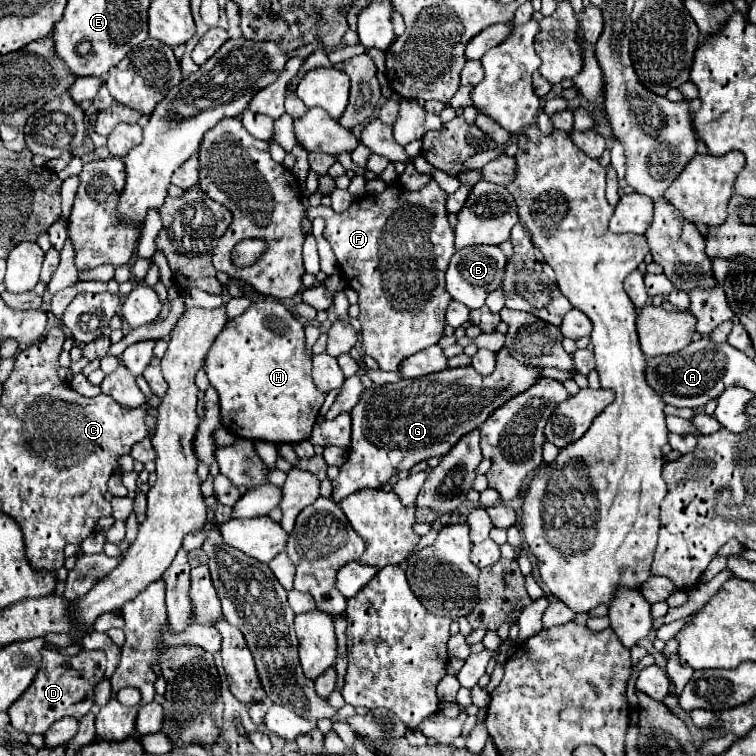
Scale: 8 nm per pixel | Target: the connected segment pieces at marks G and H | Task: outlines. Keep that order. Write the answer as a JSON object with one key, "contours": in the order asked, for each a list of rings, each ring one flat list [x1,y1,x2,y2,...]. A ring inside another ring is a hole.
{"contours":[[[506,347,496,353,496,369,492,375,480,375,474,371,472,365,444,369,432,375,424,375,418,379,402,379,398,383,388,383,382,387,366,389,352,409,352,447,348,461,340,467,340,475,332,485,332,499,338,503,348,495,362,491,362,489,382,489,384,483,390,481,392,475,400,471,410,471,416,463,426,461,430,457,446,455,470,429,478,429,498,407,502,407,508,399,524,393,542,377,540,367,522,365,516,361]],[[260,299,246,313,226,323,226,329,216,337,204,361,210,385,220,395,222,425,236,437,268,443,300,443,312,433,318,411,326,399,312,379,312,353,306,351,302,323,276,299]]]}

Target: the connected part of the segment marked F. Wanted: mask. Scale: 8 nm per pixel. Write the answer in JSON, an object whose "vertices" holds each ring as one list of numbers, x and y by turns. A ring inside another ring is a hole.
{"vertices":[[430,179,422,189,408,191,394,185,381,193,356,198,344,213,336,213,330,207,310,207,308,219,322,217,326,221,324,239,330,243,338,265,348,279,348,285,360,295,360,325,362,325,362,351,376,359,382,371,398,371,404,357,434,345,444,335,444,313,452,297,444,289,444,273,448,269,450,257,454,255,454,231,448,225,446,211,448,193],[388,223,388,239,382,239,384,227]]}

